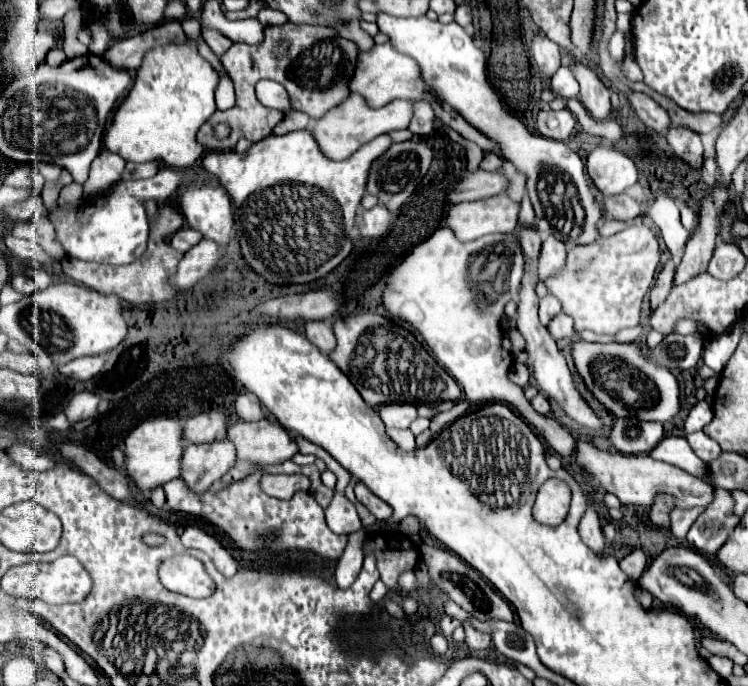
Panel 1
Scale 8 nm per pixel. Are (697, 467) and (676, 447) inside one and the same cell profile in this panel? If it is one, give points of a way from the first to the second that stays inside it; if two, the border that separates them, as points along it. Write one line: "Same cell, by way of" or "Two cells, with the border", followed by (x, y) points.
Same cell, by way of (687, 457)

